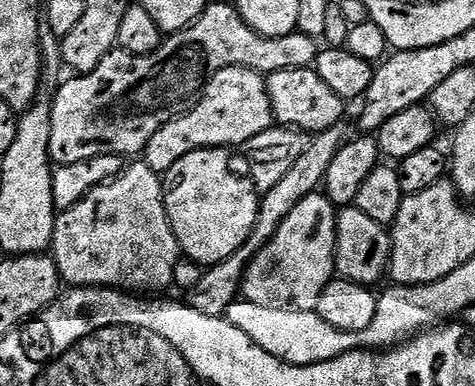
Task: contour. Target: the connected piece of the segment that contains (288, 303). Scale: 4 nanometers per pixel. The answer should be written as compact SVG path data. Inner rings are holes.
M326 194L305 197L305 201L281 221L281 229L277 229L273 238L255 254L243 274L242 298L269 309L315 311L325 285L329 285L336 274L336 220L337 208Z

